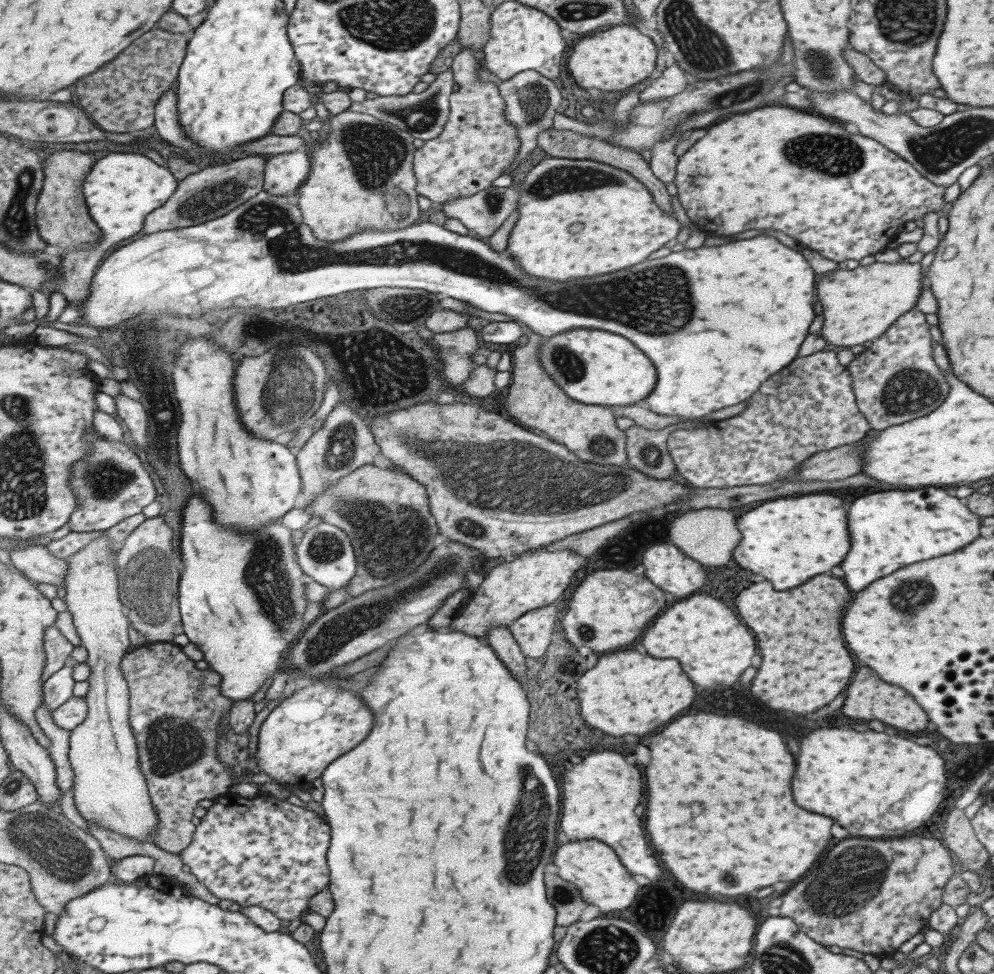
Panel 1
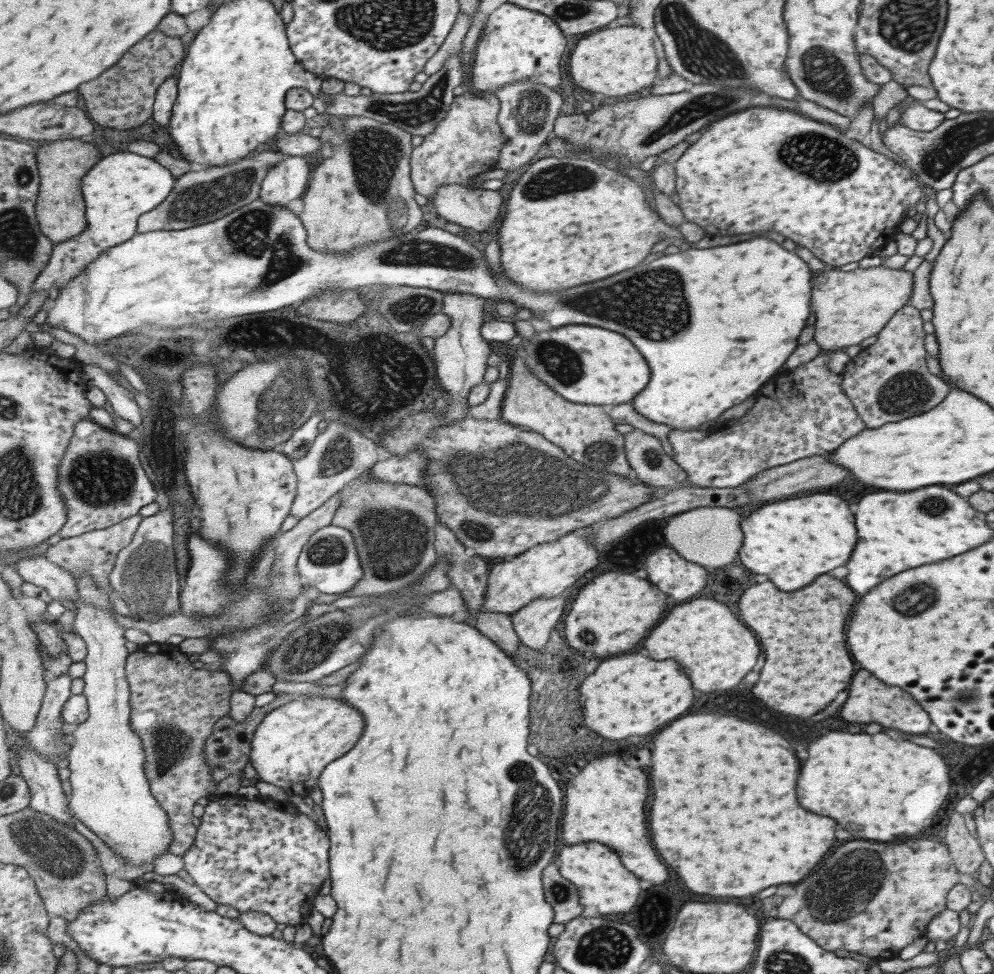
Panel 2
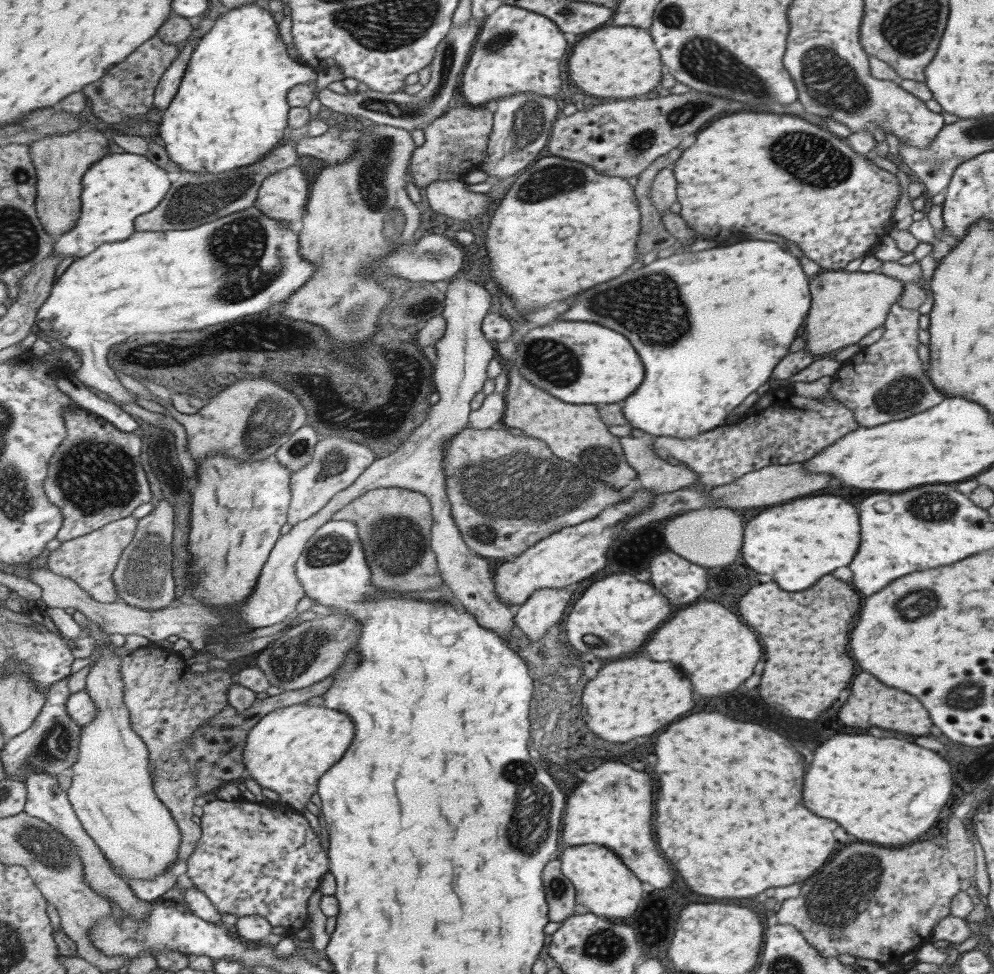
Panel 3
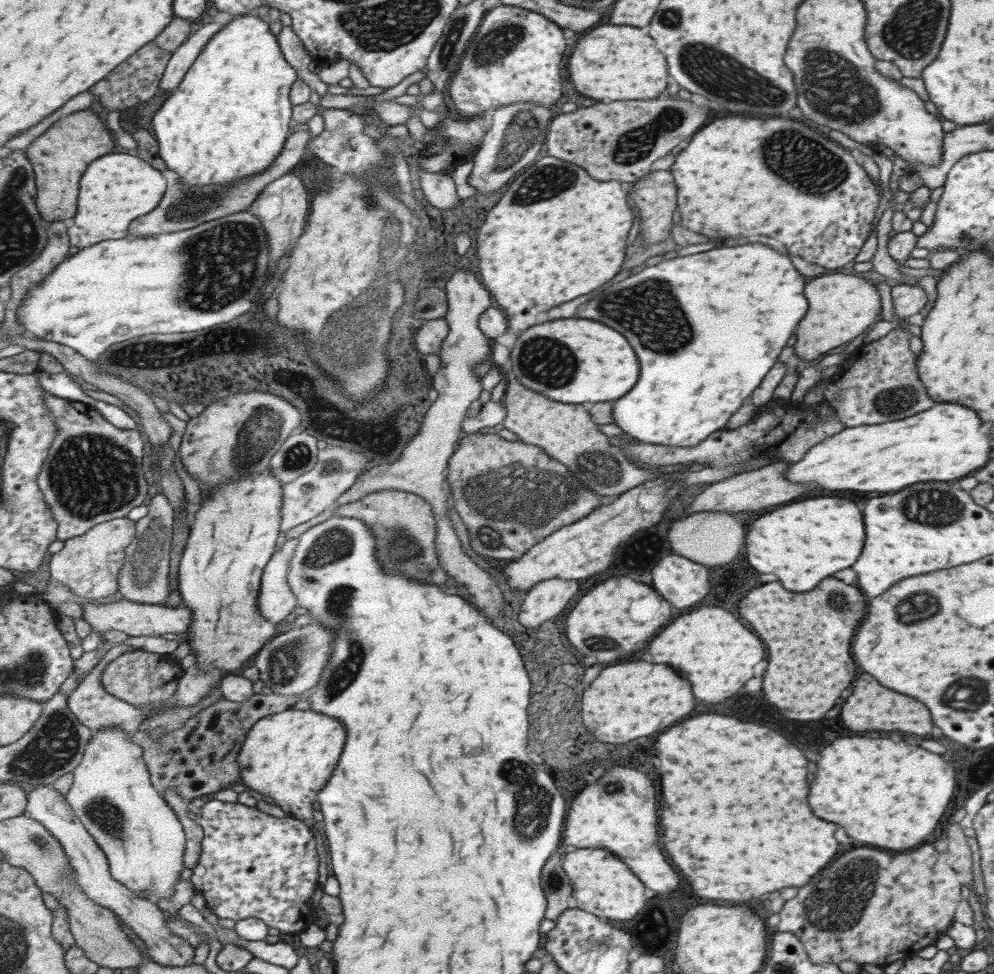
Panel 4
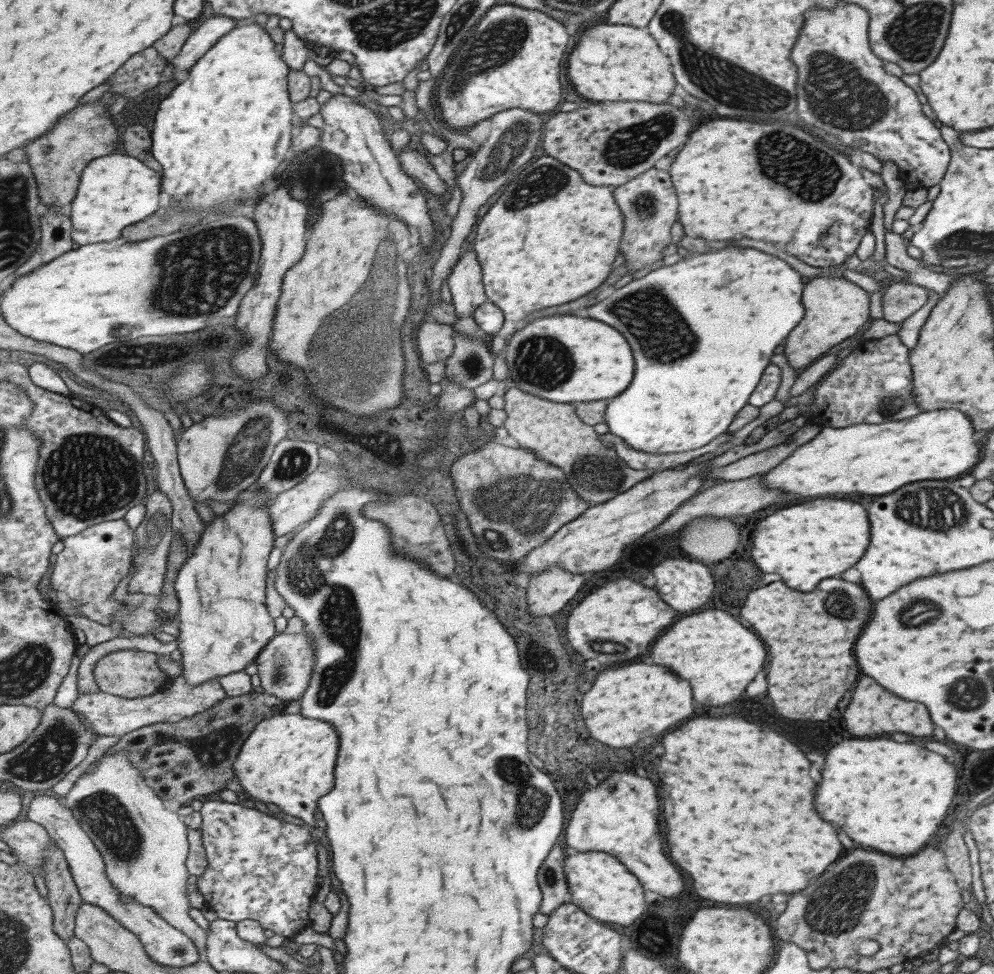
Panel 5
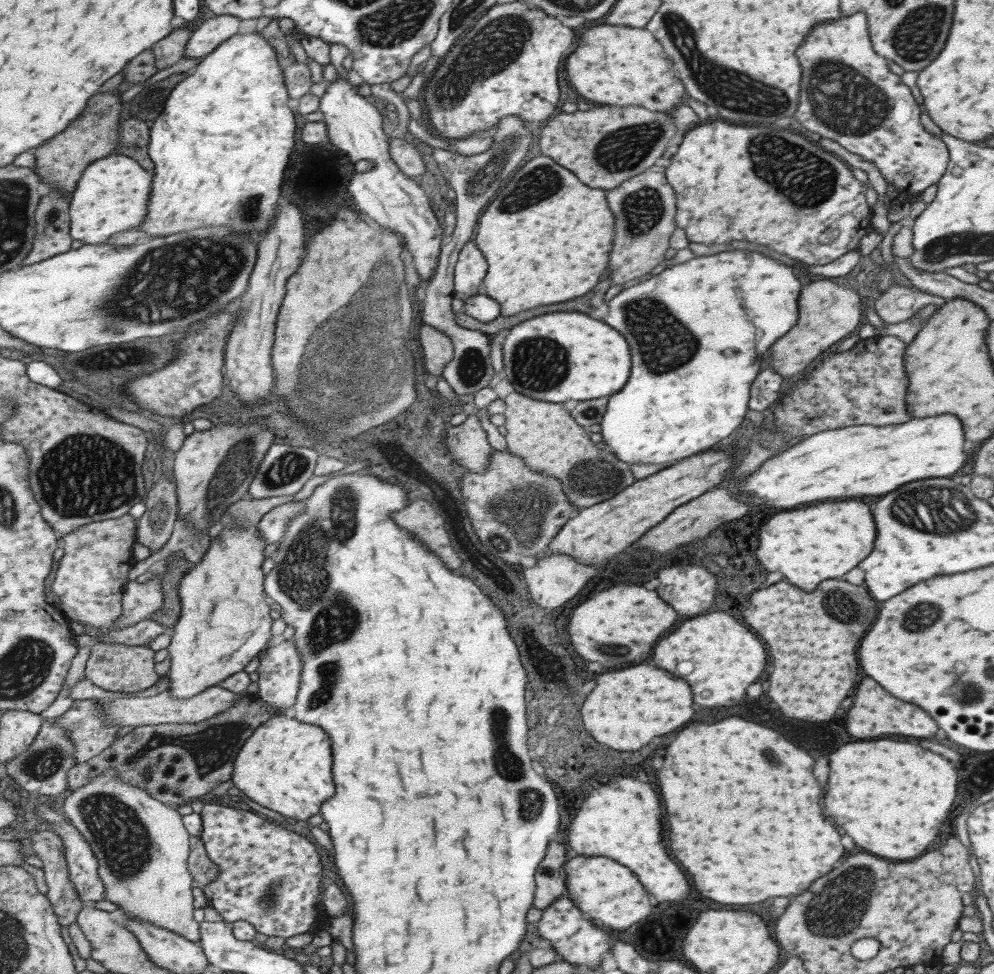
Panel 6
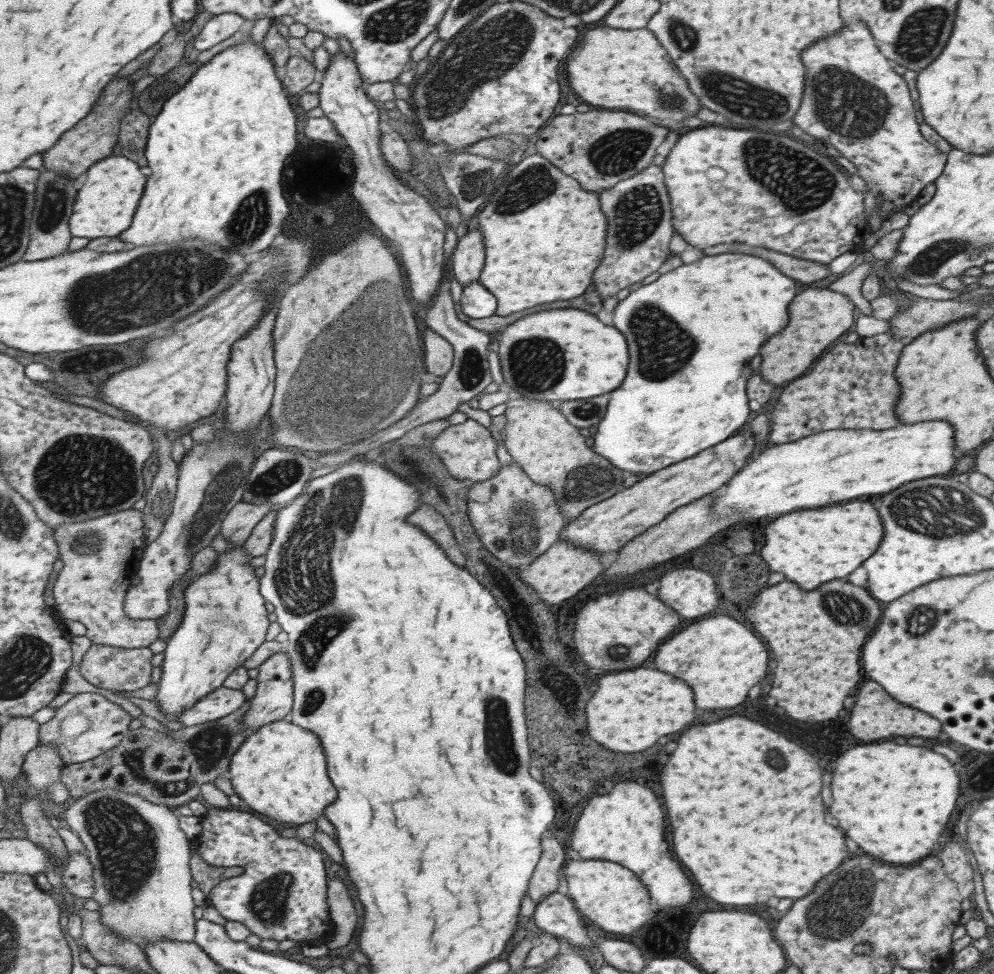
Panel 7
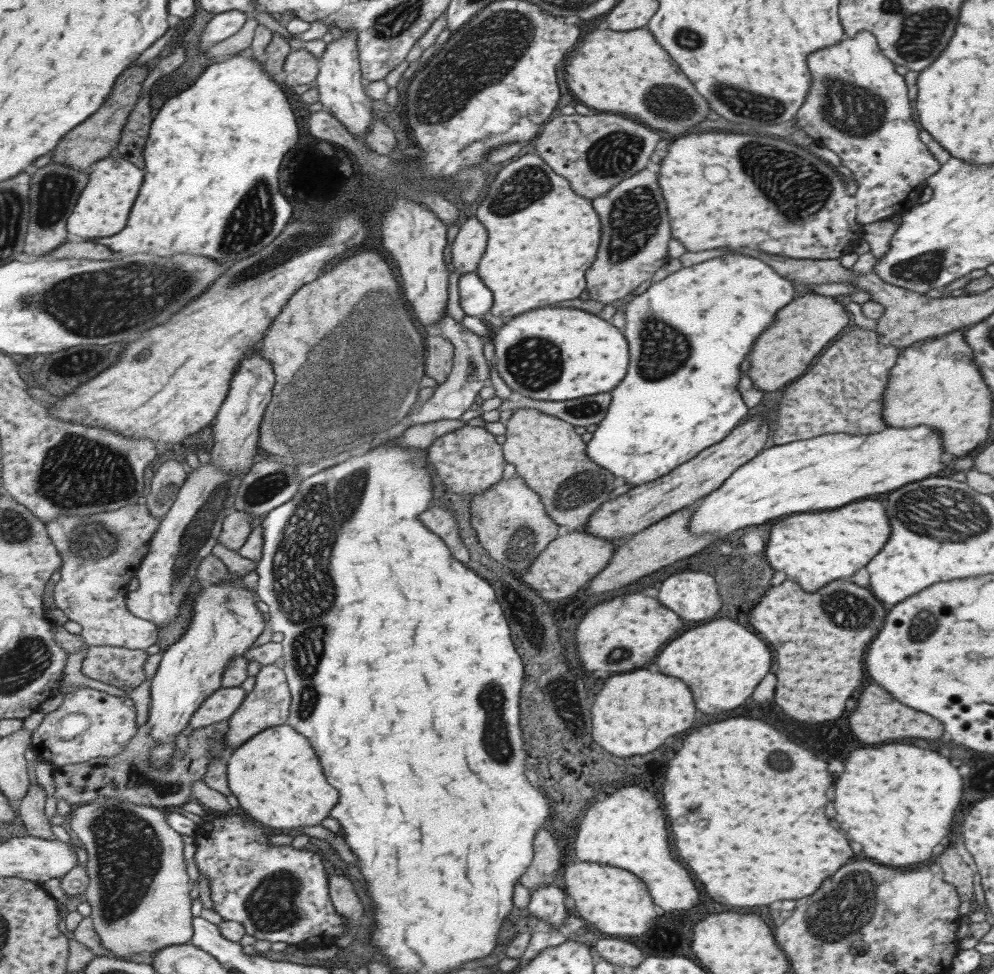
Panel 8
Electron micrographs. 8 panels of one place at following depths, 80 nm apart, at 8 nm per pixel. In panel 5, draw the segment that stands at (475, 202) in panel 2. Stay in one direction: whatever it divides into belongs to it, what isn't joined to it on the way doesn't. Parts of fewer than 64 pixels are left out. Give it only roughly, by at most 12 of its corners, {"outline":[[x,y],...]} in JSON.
{"outline":[[403,147],[402,168],[421,181],[430,194],[447,186],[421,151]]}

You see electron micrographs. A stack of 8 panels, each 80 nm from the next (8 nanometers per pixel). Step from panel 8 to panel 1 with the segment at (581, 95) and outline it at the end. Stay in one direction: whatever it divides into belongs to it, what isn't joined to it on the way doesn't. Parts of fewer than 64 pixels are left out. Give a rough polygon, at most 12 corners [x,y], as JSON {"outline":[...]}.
{"outline":[[630,24],[578,40],[581,88],[624,93],[652,75],[653,41]]}

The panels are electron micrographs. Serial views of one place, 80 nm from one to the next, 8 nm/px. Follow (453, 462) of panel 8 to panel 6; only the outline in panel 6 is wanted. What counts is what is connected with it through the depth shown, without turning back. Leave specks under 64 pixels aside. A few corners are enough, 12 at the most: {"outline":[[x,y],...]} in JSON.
{"outline":[[479,418],[447,431],[445,446],[471,472],[486,472],[493,446]]}

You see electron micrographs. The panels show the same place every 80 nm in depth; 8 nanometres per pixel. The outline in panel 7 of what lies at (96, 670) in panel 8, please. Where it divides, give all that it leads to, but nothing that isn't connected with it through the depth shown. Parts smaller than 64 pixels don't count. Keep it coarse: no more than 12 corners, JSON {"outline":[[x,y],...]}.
{"outline":[[92,644],[80,674],[131,692],[151,684],[155,654]]}

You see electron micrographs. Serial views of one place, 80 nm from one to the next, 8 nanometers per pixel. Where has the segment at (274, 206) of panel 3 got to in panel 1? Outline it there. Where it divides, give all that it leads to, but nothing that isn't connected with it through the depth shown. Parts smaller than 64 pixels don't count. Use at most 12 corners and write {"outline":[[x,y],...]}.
{"outline":[[299,151],[270,156],[264,190],[298,195],[310,178],[311,157]]}

